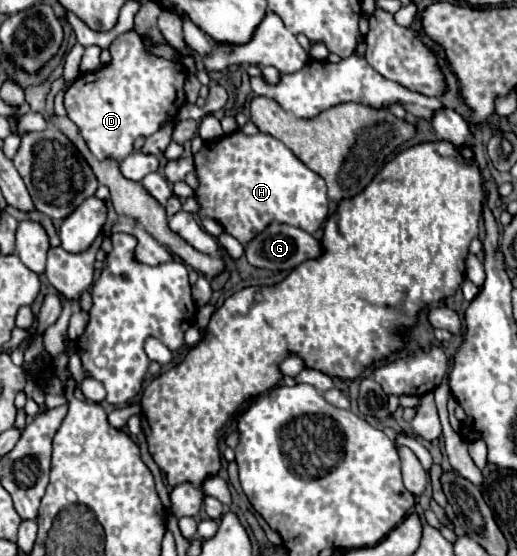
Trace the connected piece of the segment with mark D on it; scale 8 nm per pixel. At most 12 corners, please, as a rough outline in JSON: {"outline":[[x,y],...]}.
{"outline":[[136,30],[80,74],[68,118],[98,160],[176,118],[186,70]]}

